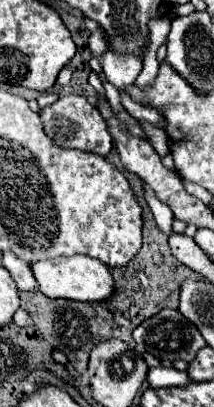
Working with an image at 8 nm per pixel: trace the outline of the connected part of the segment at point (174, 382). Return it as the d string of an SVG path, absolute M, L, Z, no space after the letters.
M151 367L147 381L151 387L179 387L191 383L185 371L177 371L173 367Z

